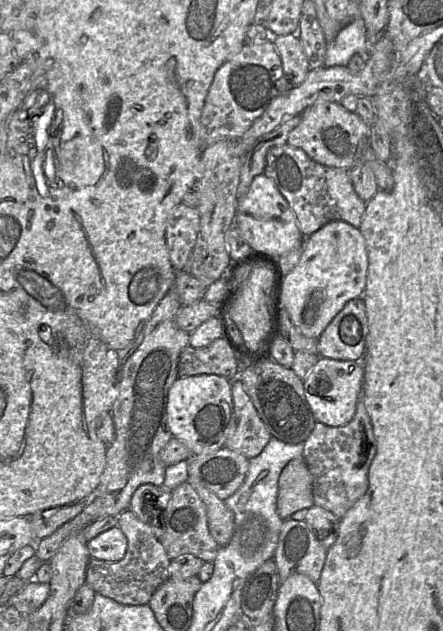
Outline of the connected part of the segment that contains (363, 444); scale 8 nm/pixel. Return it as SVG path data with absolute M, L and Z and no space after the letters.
M362 397L352 420L339 427L316 422L304 442L303 458L312 475L314 505L325 508L341 519L368 489L368 469L375 456L376 443L370 417Z

